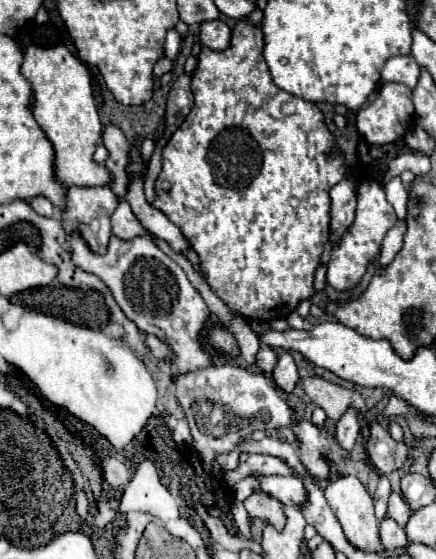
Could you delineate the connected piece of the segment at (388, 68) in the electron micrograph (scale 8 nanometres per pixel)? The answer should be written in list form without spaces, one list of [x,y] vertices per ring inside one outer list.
[[[393,56],[383,66],[381,78],[383,82],[399,82],[413,90],[419,80],[419,64],[415,64],[411,56]]]

